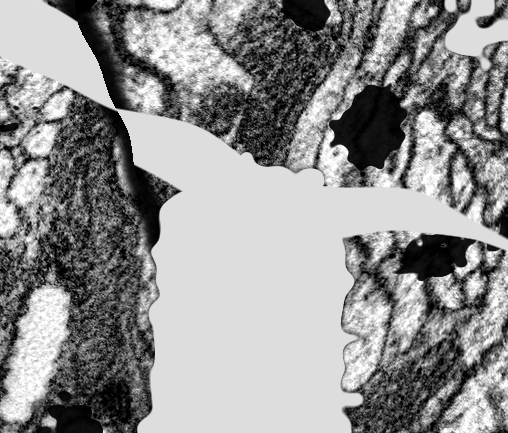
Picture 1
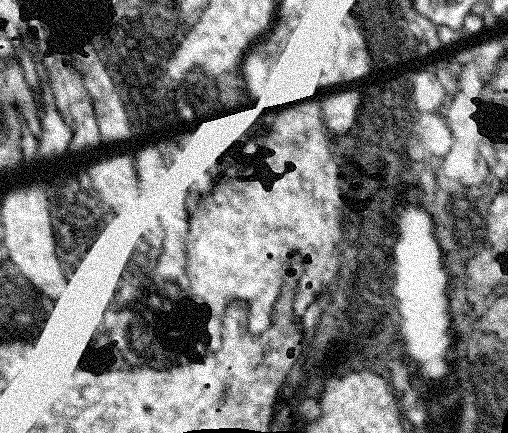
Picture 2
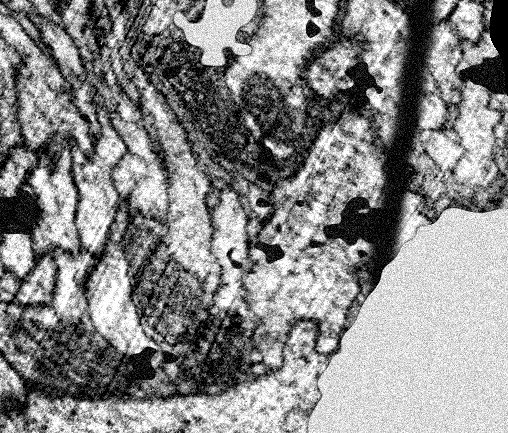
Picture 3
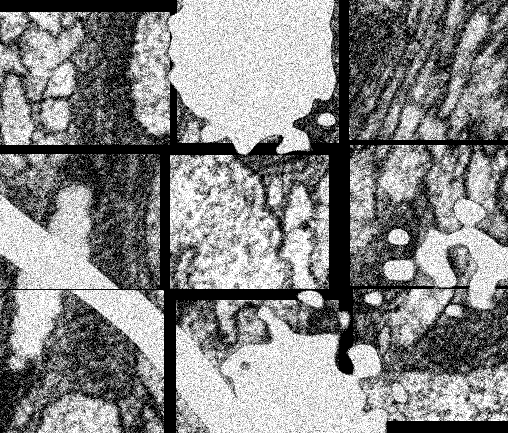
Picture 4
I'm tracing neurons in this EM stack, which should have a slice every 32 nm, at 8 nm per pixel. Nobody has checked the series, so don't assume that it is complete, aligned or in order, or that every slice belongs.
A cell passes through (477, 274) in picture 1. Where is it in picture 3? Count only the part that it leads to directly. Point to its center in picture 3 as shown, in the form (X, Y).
(7, 286)

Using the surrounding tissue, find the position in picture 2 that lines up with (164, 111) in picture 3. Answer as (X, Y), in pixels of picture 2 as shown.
(107, 94)

